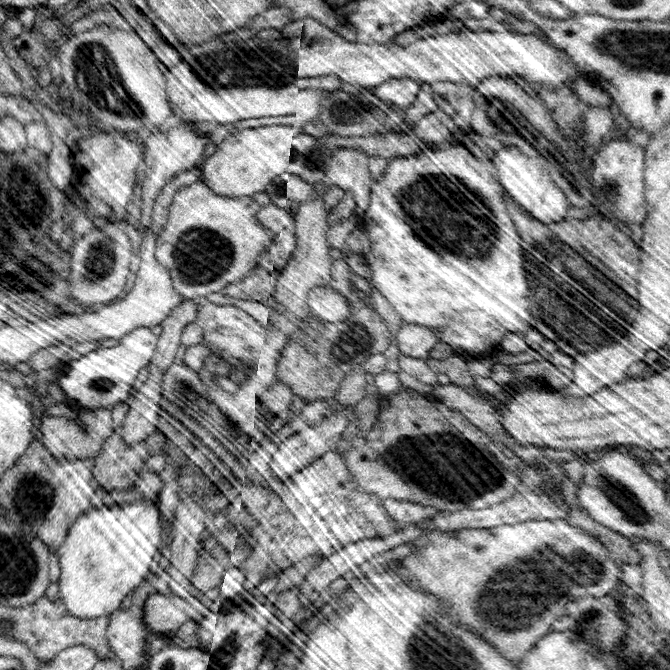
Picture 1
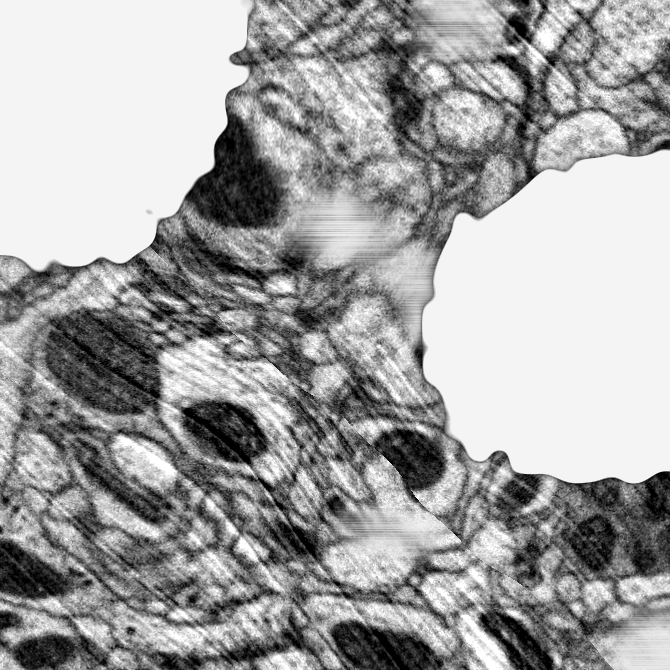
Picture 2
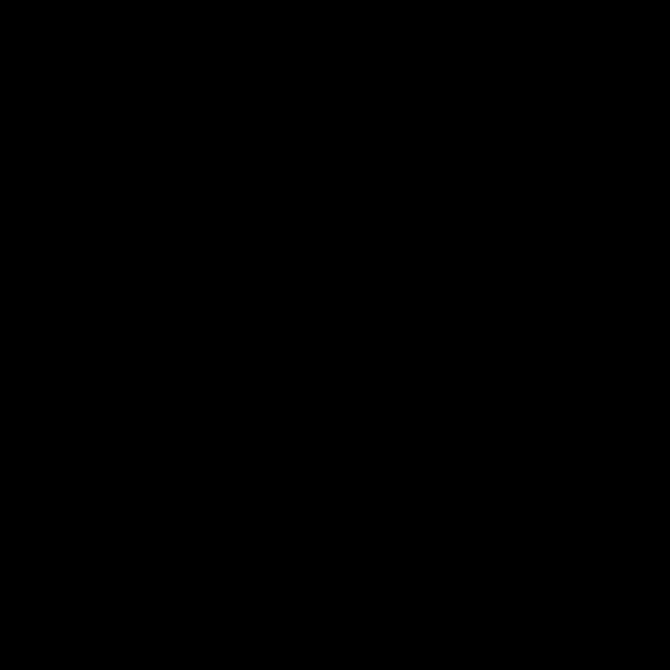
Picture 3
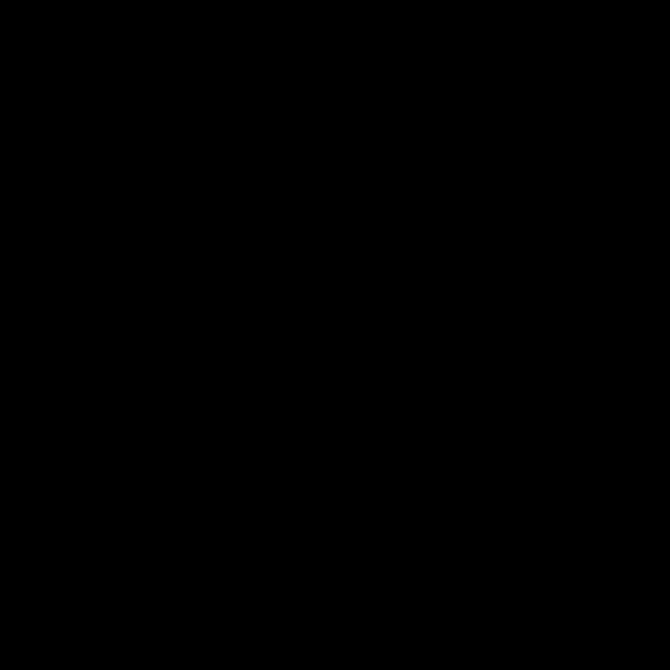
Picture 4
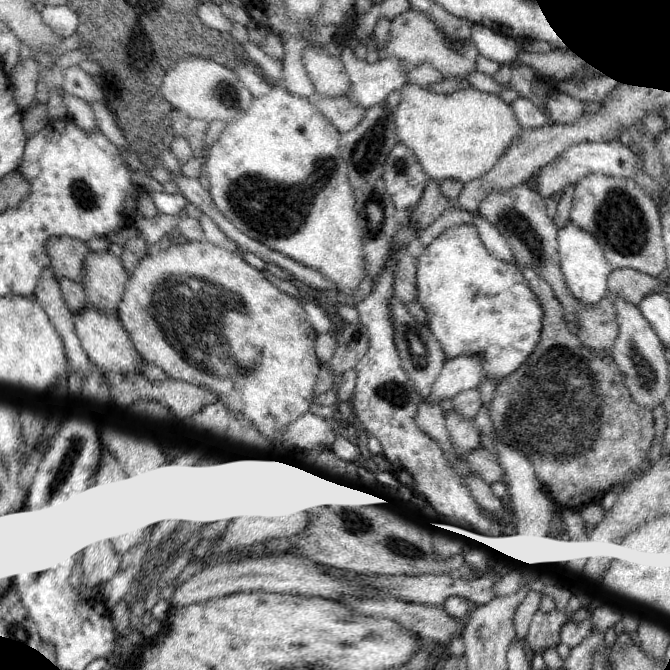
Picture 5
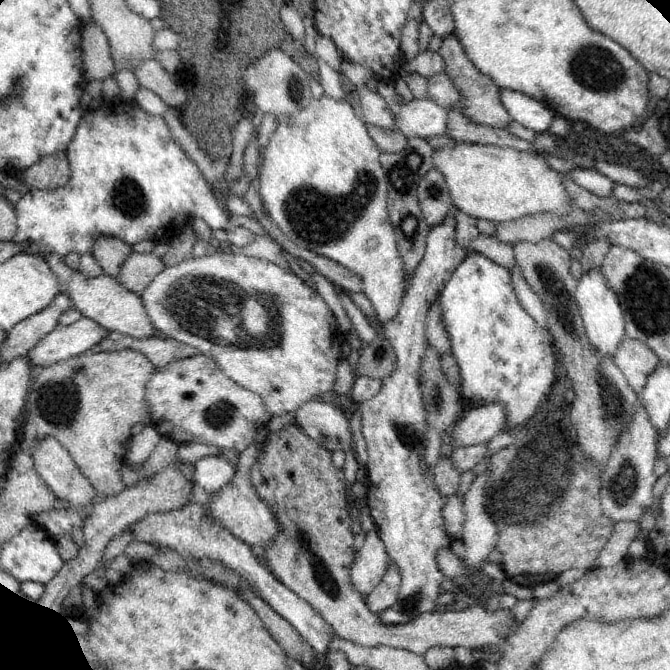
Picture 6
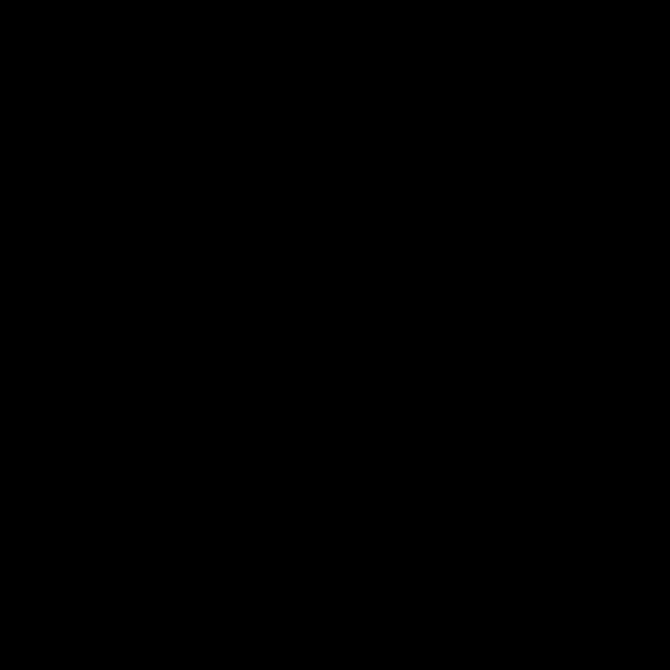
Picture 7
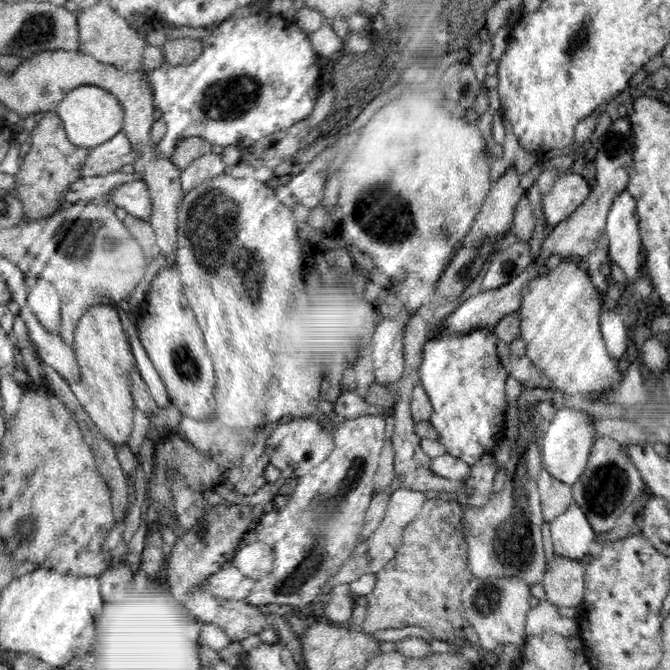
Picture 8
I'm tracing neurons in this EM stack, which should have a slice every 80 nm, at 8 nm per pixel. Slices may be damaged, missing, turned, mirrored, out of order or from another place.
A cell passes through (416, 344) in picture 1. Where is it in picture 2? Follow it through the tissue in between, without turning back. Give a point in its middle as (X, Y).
(237, 319)

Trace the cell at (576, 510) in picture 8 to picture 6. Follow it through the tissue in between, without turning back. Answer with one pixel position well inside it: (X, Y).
(662, 393)

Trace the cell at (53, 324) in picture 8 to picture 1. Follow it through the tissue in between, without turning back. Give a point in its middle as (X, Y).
(168, 616)

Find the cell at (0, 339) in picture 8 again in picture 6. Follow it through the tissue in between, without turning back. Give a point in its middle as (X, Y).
(35, 556)

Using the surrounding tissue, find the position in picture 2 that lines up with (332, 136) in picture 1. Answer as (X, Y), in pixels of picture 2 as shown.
(319, 525)

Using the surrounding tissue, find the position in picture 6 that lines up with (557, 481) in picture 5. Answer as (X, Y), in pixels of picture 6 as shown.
(511, 552)

